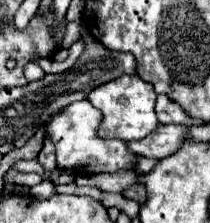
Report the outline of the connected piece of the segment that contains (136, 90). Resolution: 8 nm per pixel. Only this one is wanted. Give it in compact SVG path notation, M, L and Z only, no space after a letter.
M120 76L118 80L100 84L88 94L88 102L102 112L102 122L98 128L100 138L120 138L120 140L140 140L146 138L156 126L156 114L154 114L154 100L156 92L150 82L144 82L140 76Z

